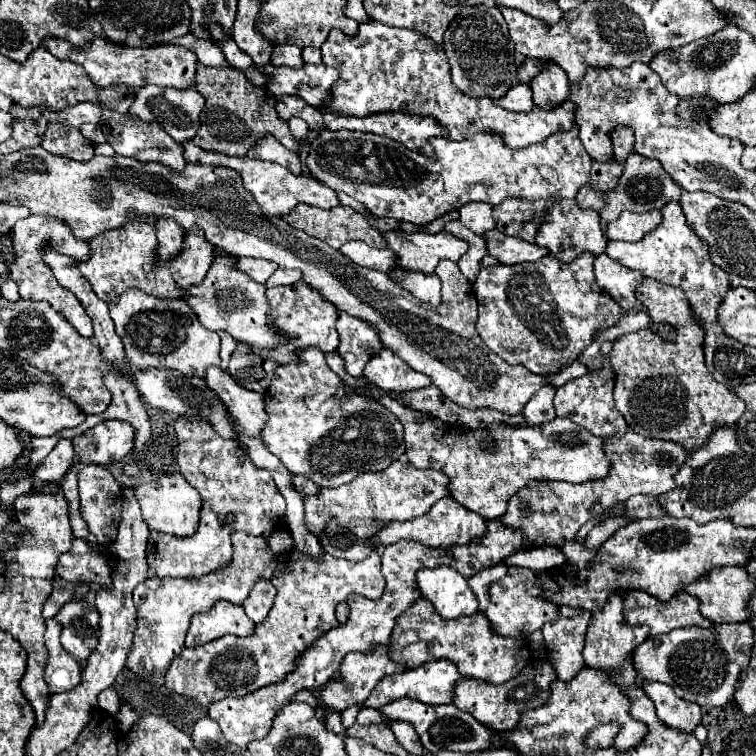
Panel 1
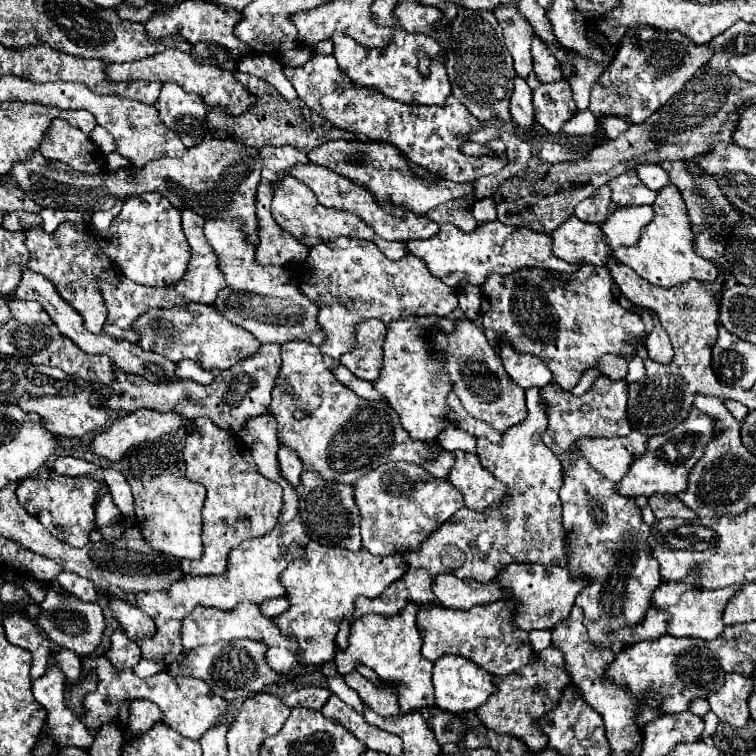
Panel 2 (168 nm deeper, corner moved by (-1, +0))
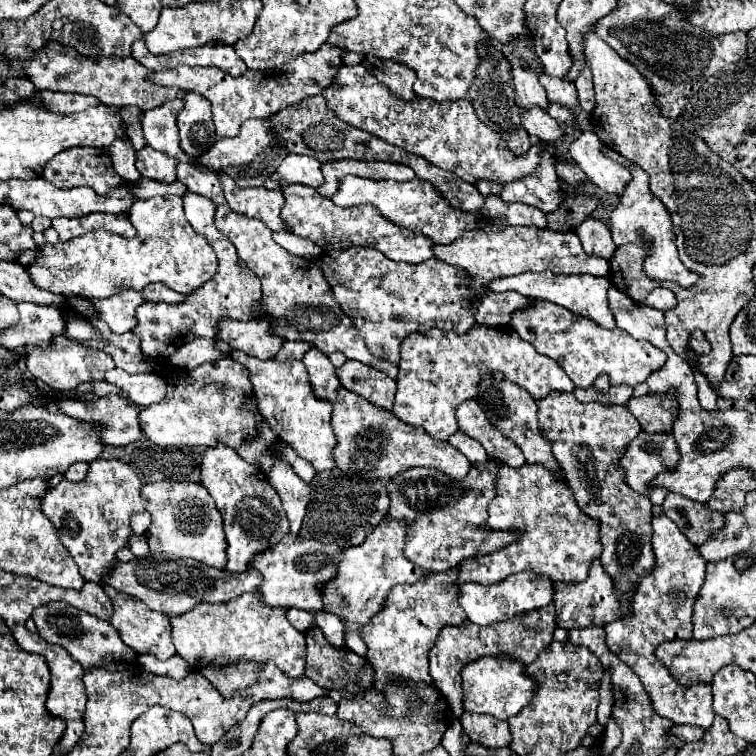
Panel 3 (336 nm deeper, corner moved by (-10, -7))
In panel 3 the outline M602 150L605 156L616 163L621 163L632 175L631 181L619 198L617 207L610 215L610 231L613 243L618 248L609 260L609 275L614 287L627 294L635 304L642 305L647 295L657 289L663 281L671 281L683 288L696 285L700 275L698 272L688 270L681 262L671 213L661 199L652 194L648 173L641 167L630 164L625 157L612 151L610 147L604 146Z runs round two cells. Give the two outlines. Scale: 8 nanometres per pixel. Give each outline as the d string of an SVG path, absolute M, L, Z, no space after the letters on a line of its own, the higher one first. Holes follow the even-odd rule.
M602 147L605 156L610 157L616 163L621 163L626 169L631 171L631 181L628 182L624 193L619 198L619 203L610 215L610 231L613 243L617 248L631 243L644 244L646 246L645 256L643 257L642 268L650 279L661 284L663 281L671 281L680 287L689 288L696 285L698 272L688 270L687 266L681 262L676 245L676 234L671 220L671 213L664 206L661 199L652 194L649 187L650 178L648 173L641 167L630 164L625 157L612 151L610 147Z
M631 243L616 249L609 260L609 275L614 287L627 294L635 304L640 305L647 295L659 286L659 283L650 279L642 268L645 252L644 244Z

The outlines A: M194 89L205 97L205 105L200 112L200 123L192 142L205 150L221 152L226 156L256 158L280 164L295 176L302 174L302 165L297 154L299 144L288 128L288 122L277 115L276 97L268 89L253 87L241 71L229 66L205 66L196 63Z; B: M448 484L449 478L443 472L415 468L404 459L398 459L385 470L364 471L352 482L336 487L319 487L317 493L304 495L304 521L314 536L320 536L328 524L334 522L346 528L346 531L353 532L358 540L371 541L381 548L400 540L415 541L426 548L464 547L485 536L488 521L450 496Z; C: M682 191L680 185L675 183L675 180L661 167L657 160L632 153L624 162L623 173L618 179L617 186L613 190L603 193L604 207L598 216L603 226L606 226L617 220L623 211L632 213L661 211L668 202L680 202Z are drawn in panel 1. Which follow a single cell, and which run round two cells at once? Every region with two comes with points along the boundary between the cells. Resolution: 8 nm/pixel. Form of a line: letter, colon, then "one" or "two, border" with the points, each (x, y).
A: two, border (296, 151), (286, 147), (272, 133), (266, 132), (253, 143), (246, 152), (246, 155)
B: two, border (449, 495), (441, 497), (422, 515), (413, 519), (384, 521), (376, 532), (380, 545)
C: one

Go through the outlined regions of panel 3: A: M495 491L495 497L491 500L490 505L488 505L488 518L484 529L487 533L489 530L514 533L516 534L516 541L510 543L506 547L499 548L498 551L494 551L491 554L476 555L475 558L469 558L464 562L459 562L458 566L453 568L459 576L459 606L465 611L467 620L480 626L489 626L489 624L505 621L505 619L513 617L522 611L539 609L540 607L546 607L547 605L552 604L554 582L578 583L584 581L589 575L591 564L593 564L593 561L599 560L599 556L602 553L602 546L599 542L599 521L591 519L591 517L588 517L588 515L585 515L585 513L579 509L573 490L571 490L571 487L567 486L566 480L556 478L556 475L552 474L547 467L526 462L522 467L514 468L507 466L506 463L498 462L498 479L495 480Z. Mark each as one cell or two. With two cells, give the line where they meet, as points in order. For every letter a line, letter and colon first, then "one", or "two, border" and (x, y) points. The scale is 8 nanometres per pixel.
A: two, border (553, 582), (532, 570), (522, 570), (495, 584), (485, 585), (472, 581), (459, 583)

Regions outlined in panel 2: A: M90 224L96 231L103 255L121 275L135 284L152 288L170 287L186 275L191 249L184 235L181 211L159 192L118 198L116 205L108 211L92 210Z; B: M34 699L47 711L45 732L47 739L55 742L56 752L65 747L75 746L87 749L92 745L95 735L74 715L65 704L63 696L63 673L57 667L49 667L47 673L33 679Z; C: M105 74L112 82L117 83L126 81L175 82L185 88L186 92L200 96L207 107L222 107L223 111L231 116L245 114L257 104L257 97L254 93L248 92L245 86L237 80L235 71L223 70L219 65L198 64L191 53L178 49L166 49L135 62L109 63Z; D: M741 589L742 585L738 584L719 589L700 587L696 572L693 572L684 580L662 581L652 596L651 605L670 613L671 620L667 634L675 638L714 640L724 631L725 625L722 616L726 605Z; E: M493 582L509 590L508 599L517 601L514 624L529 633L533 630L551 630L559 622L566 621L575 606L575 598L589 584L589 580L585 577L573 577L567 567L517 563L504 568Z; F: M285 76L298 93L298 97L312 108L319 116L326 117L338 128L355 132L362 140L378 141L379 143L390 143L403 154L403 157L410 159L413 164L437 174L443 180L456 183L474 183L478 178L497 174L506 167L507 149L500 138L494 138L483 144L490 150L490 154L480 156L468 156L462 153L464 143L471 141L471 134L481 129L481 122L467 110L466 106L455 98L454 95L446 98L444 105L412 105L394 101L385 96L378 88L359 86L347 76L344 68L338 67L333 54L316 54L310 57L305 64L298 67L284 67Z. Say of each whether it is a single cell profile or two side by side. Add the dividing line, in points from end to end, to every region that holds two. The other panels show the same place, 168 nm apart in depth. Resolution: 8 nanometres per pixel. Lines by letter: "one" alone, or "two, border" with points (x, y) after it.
A: two, border (125, 199), (120, 210), (109, 225), (105, 229), (96, 231)
B: one
C: one
D: one
E: one
F: one

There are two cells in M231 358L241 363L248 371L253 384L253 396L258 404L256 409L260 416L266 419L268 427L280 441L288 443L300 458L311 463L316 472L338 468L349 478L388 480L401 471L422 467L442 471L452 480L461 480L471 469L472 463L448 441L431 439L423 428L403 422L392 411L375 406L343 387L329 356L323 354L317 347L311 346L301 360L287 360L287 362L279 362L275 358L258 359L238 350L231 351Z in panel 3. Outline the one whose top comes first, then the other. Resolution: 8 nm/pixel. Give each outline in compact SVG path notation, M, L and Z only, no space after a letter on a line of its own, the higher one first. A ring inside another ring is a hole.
M311 346L301 361L308 371L308 380L315 397L331 402L330 424L336 436L332 454L336 468L346 477L358 480L388 480L401 471L415 467L442 471L452 480L461 480L468 475L472 463L455 446L451 446L448 441L431 439L423 428L403 422L392 411L375 406L343 387L329 356L317 347Z
M231 351L231 358L245 367L253 384L257 411L264 417L280 441L288 443L300 458L306 459L316 472L336 468L332 451L336 436L330 424L331 402L317 399L308 380L308 371L301 360L279 362L277 359L258 359L244 351Z

